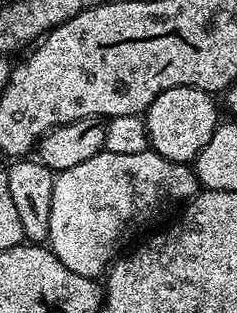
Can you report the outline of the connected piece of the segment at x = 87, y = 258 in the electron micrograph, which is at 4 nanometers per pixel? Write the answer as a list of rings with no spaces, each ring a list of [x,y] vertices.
[[[103,149],[96,157],[55,174],[48,246],[72,273],[94,279],[119,258],[118,246],[132,238],[145,219],[168,206],[170,199],[189,201],[199,190],[193,166],[168,161],[153,149],[144,153],[112,153]]]

